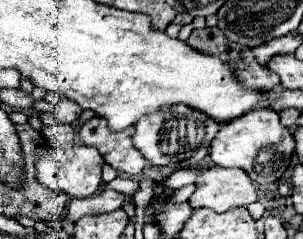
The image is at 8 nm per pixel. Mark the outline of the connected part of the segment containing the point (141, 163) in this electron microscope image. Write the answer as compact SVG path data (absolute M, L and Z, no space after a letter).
M100 116L90 118L80 128L80 140L86 146L96 148L102 158L118 172L138 176L146 166L146 158L132 144L132 128L114 132L108 128L108 122Z

